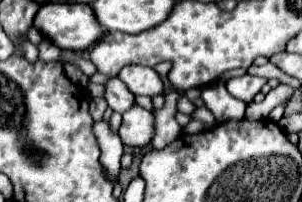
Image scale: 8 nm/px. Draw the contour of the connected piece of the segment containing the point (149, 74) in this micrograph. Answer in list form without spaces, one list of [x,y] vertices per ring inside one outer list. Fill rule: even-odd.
[[[129,65],[119,71],[119,79],[129,87],[133,95],[159,95],[163,93],[163,83],[155,69],[141,67],[141,65]]]

